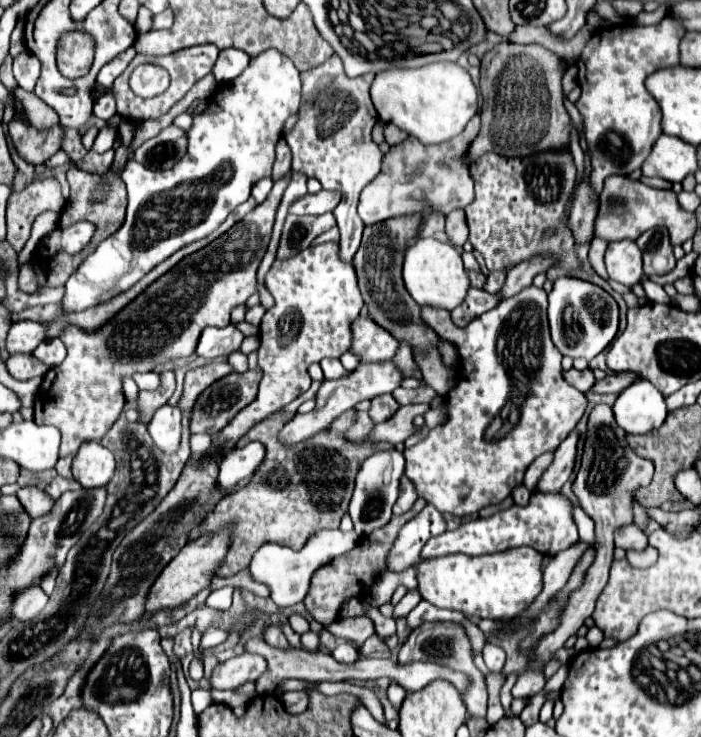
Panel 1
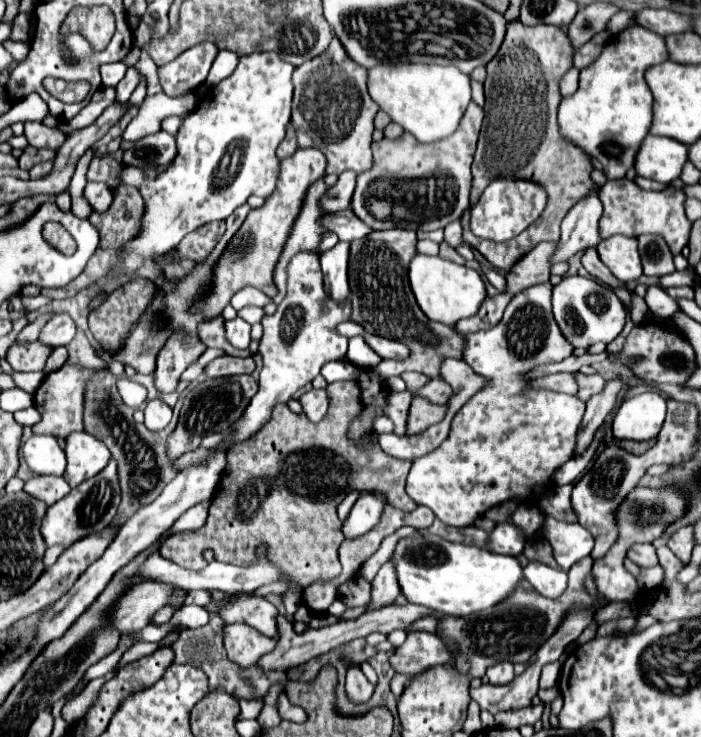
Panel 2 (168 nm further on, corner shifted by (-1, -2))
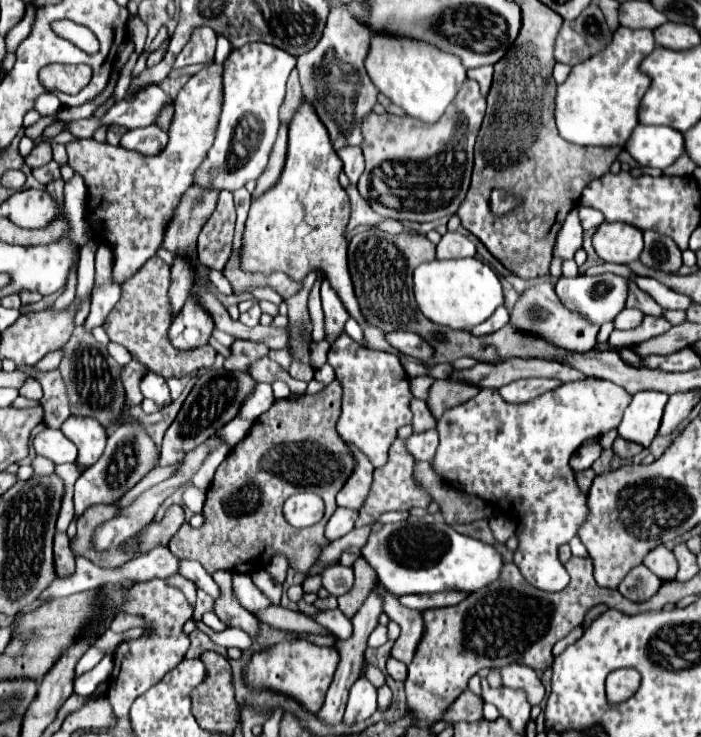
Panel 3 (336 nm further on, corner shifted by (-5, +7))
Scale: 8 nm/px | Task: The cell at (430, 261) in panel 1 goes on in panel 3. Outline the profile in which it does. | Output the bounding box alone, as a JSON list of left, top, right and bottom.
[414,259,502,331]

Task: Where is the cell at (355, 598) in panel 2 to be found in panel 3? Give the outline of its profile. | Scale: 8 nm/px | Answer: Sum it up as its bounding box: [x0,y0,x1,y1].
[322,563,354,597]

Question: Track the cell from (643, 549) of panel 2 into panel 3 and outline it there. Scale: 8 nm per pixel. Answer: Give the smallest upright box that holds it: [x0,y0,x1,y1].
[644,545,678,581]

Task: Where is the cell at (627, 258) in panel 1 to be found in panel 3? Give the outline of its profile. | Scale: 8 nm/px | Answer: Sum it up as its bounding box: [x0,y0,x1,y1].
[594,223,642,263]

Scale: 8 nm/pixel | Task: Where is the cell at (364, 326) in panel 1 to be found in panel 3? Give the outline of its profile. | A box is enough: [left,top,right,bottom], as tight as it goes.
[386,331,432,359]

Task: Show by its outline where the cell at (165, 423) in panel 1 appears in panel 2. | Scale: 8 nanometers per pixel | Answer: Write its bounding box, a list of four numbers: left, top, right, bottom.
[146,398,172,432]

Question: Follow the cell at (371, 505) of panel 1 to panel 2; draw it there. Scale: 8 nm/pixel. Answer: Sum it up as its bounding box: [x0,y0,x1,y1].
[342,492,384,538]

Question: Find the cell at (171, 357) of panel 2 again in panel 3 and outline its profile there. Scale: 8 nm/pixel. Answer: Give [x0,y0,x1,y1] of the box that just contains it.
[168,297,214,351]

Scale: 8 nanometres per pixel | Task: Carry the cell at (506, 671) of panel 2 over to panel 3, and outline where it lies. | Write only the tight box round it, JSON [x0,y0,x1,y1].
[498,663,546,705]

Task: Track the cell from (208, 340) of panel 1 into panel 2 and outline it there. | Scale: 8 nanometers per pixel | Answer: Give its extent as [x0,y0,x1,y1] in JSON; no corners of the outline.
[226,318,250,348]

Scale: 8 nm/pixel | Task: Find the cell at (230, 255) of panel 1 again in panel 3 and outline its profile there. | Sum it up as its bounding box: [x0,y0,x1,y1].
[240,103,366,327]

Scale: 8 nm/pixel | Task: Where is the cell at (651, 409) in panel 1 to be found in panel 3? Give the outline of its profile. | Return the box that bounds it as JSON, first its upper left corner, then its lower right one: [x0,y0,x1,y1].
[618,391,668,447]

